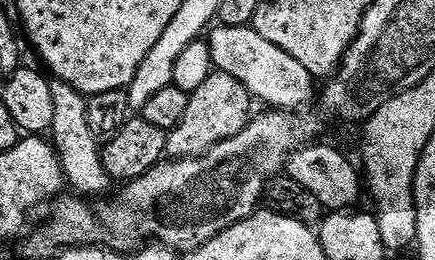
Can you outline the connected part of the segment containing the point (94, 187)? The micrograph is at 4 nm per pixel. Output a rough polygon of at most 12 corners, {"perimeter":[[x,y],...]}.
{"perimeter":[[51,79],[49,135],[63,177],[84,196],[113,180],[89,129],[87,99]]}

